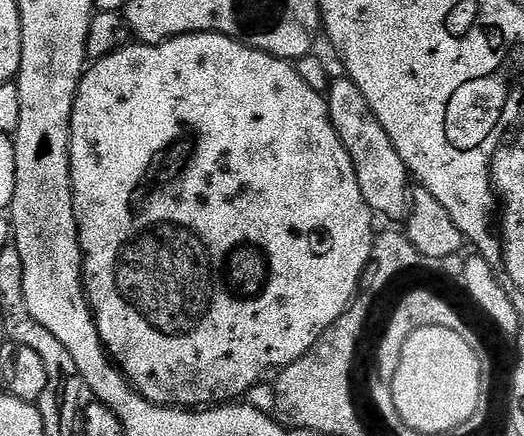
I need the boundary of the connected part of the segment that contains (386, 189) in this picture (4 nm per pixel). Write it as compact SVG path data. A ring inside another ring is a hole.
M349 78L336 79L329 85L326 98L328 115L339 139L354 164L355 175L362 191L363 199L375 215L390 220L403 221L410 210L408 202L408 182L410 175L405 162L398 155L397 148L390 140L382 124L370 108L369 101ZM408 202L408 203L407 203Z

